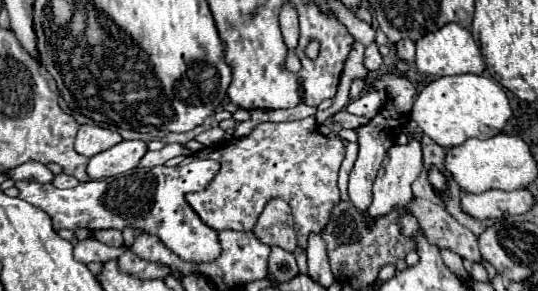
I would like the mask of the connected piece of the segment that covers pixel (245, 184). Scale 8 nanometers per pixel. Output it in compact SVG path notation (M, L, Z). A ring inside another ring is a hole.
M310 116L304 120L294 120L294 122L260 122L244 138L232 138L220 146L208 146L208 148L196 152L196 156L200 156L200 158L218 160L220 172L216 174L216 178L212 180L212 184L206 190L186 194L186 202L202 218L204 224L208 224L210 228L220 232L220 230L250 230L256 224L262 208L270 200L282 198L292 208L292 214L296 220L294 226L296 226L298 246L306 248L308 236L312 232L318 234L326 226L326 220L330 216L330 208L340 202L338 170L344 160L344 154L346 154L346 148L338 136L328 138L328 136L318 134L316 116Z

